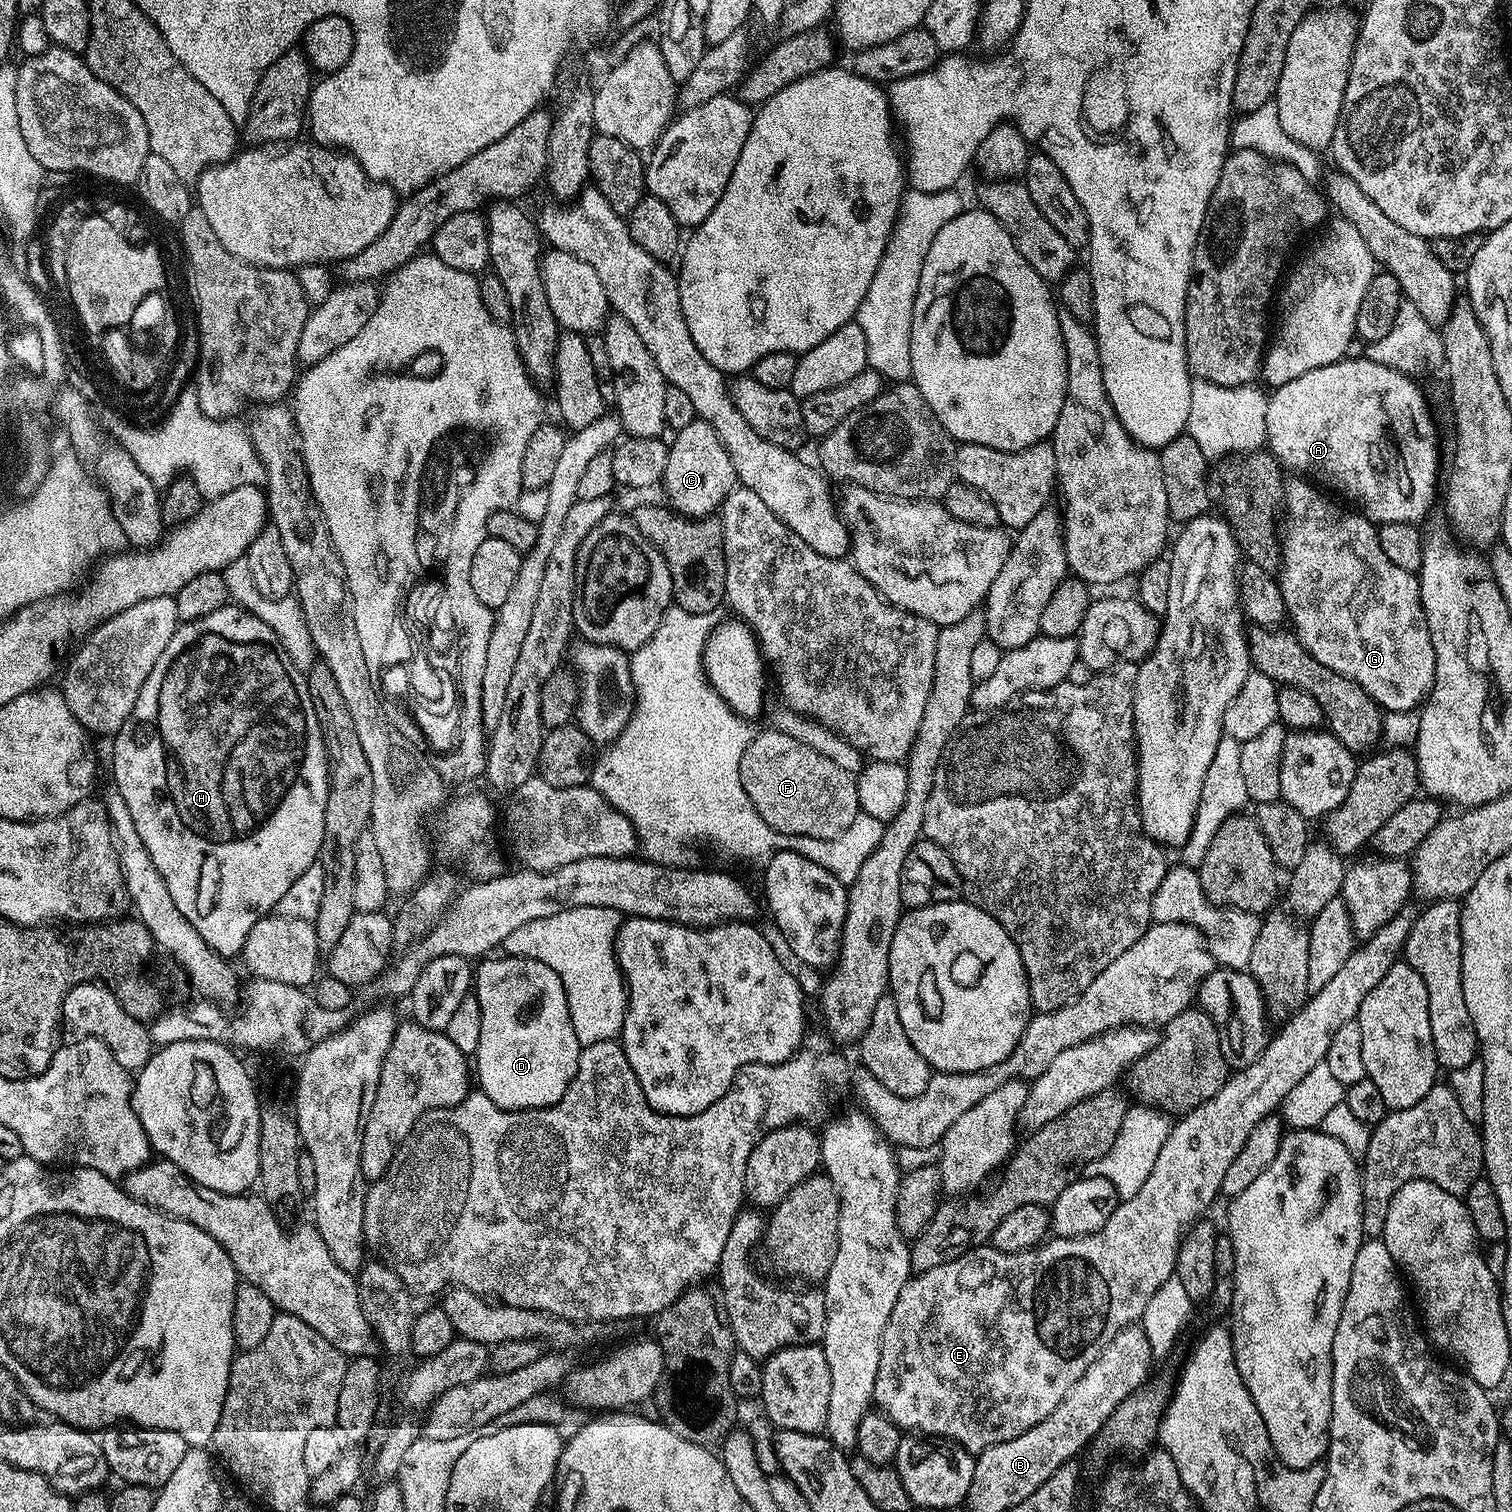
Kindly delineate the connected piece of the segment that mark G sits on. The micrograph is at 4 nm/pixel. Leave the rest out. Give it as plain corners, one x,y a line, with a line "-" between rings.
1292,478
1292,481
1289,479
1285,483
1282,508
1286,515
1282,520
1278,583
1282,592
1284,611
1290,624
1292,620
1291,631
1296,639
1300,641
1300,645
1314,658
1318,658
1318,662
1322,662
1322,666
1330,666
1330,670
1358,682
1358,686
1362,686
1362,690
1366,690
1366,694
1370,694
1370,698
1375,700
1381,709
1388,712
1412,712
1419,709
1427,700
1436,677
1434,642
1430,642
1430,630
1426,626
1426,614
1424,613
1422,594
1420,593
1420,577
1415,572
1402,570
1402,566
1394,566
1394,562
1390,562
1390,558
1386,558
1386,554
1382,554
1382,546
1378,542
1378,534
1376,533
1377,525
1373,524
1365,516
1361,516
1359,511
1349,510
1343,503
1340,503
1340,505
1335,504
1335,502
1340,503
1307,479

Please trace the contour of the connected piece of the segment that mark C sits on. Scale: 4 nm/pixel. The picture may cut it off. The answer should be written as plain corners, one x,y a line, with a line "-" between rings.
697,419
690,426
682,426
668,444
668,461
662,489
668,495
667,503
681,516
699,518
713,515
727,496
738,487
734,462
720,441
720,435
706,420

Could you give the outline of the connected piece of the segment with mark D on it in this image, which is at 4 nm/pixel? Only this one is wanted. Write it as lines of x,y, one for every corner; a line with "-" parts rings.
500,954
497,960
484,958
474,968
474,995
478,1006
482,1010
482,1034
478,1037
478,1050
474,1053
474,1076
480,1079
479,1091
484,1092
500,1108
519,1110
522,1108
548,1108
551,1104
557,1104
566,1094
570,1082
575,1078
576,1071
580,1068
580,1049
578,1034
574,1034
574,1022
570,1018
566,990
562,986
562,978
546,966
546,962
538,962
529,956
510,956

